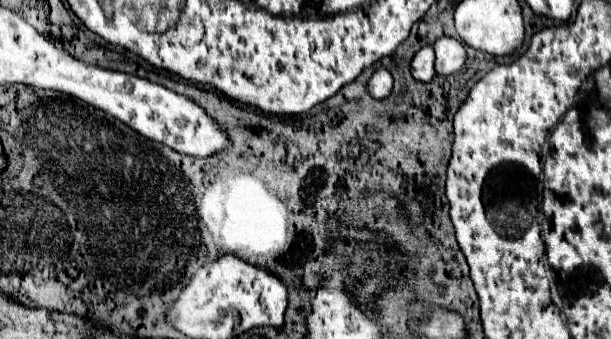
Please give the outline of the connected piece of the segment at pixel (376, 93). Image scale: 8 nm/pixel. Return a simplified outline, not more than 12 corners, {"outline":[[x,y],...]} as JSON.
{"outline":[[378,68],[370,82],[368,94],[384,100],[392,92],[392,74]]}

